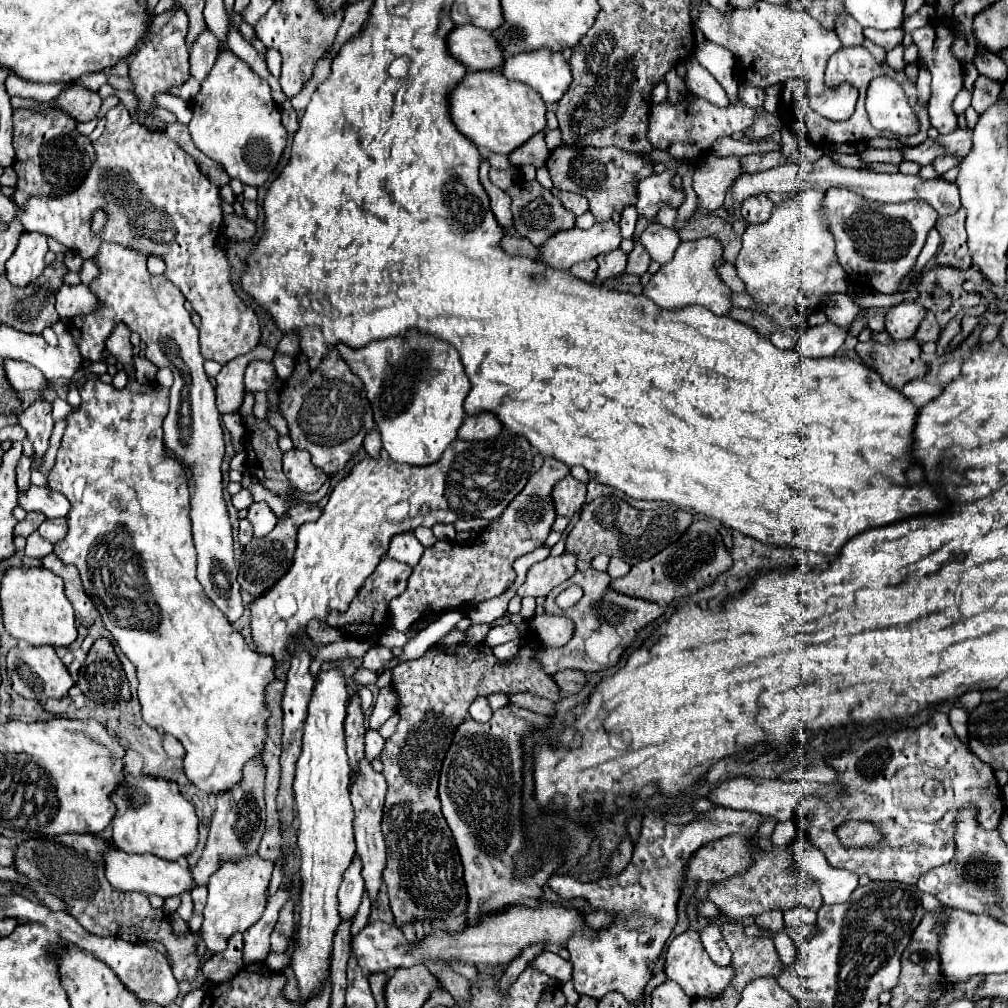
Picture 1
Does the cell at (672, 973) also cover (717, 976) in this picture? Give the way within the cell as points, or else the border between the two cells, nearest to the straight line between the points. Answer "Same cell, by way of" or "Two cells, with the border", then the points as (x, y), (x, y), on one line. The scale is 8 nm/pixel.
Same cell, by way of (703, 971)

